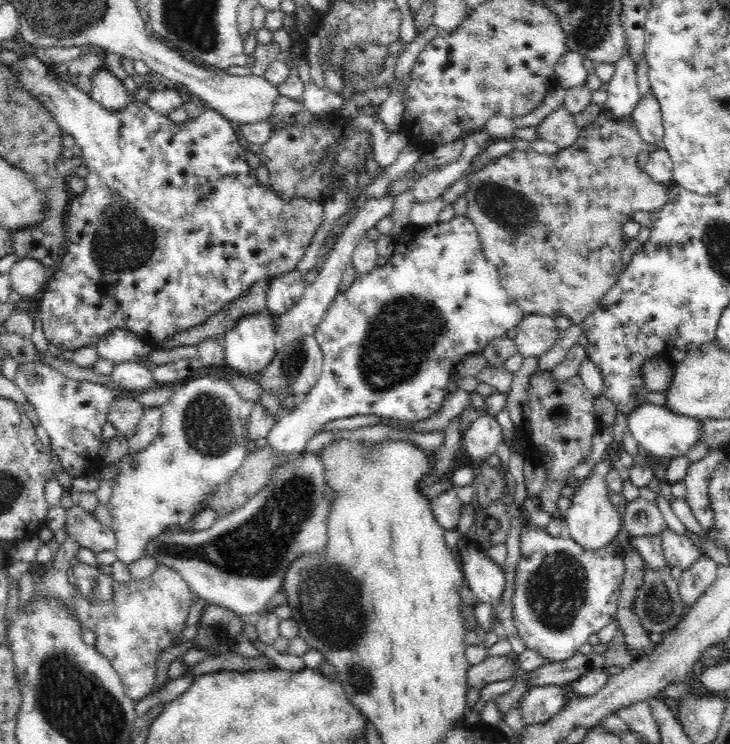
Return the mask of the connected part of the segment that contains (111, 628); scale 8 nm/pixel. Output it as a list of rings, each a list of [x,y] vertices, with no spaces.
[[[159,565],[150,578],[145,580],[128,580],[128,582],[113,581],[113,597],[109,601],[92,603],[88,597],[76,590],[73,594],[73,606],[82,627],[96,634],[95,647],[108,659],[112,668],[119,674],[124,690],[133,701],[142,700],[152,694],[156,686],[156,660],[158,654],[166,648],[176,646],[177,636],[186,628],[186,620],[190,607],[197,602],[199,596],[180,577],[178,572],[165,565]]]

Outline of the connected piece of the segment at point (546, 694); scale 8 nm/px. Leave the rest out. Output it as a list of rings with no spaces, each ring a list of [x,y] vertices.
[[[568,684],[530,687],[517,702],[526,725],[549,722],[561,712],[564,702],[568,700],[568,692]]]

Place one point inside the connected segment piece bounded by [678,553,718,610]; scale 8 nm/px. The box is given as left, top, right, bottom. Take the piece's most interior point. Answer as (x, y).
(701, 575)

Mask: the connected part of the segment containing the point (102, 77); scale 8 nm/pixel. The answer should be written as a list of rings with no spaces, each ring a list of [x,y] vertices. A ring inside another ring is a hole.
[[[108,67],[96,70],[96,74],[92,76],[89,96],[106,110],[122,110],[132,102],[123,81],[109,71]]]

